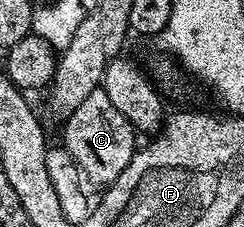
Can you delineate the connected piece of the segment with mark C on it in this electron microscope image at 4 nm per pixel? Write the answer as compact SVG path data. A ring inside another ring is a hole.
M102 87L91 90L91 94L87 94L87 98L83 98L83 102L79 102L79 106L68 113L66 120L69 121L65 124L64 148L73 155L82 173L94 185L112 184L119 178L119 174L123 174L127 162L131 162L135 151L135 129L127 122L127 118L123 118L123 114L119 114Z

